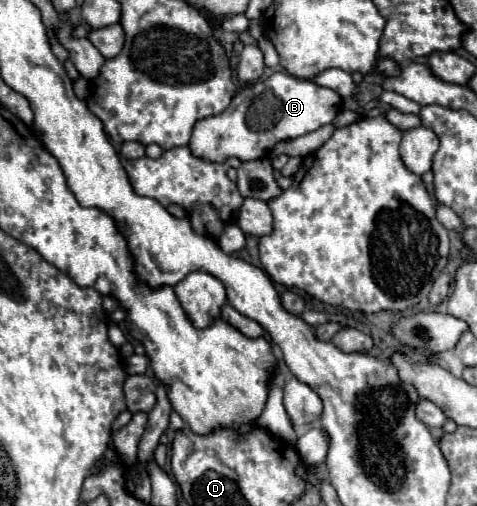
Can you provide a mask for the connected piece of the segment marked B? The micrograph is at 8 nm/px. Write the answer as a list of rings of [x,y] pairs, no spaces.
[[[273,73],[265,81],[245,85],[223,113],[213,115],[211,119],[201,119],[195,125],[189,147],[195,151],[195,155],[203,155],[203,159],[215,159],[217,163],[229,157],[255,161],[267,157],[279,141],[295,139],[333,123],[339,111],[341,97],[337,91],[297,79],[289,73]]]

